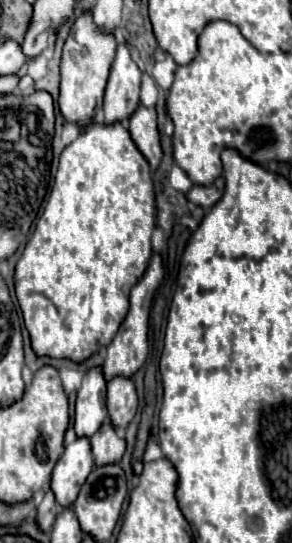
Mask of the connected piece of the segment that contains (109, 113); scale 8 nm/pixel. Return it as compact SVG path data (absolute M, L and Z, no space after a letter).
M126 43L116 49L116 59L110 69L106 93L104 93L104 125L126 123L138 109L142 73L130 57Z

